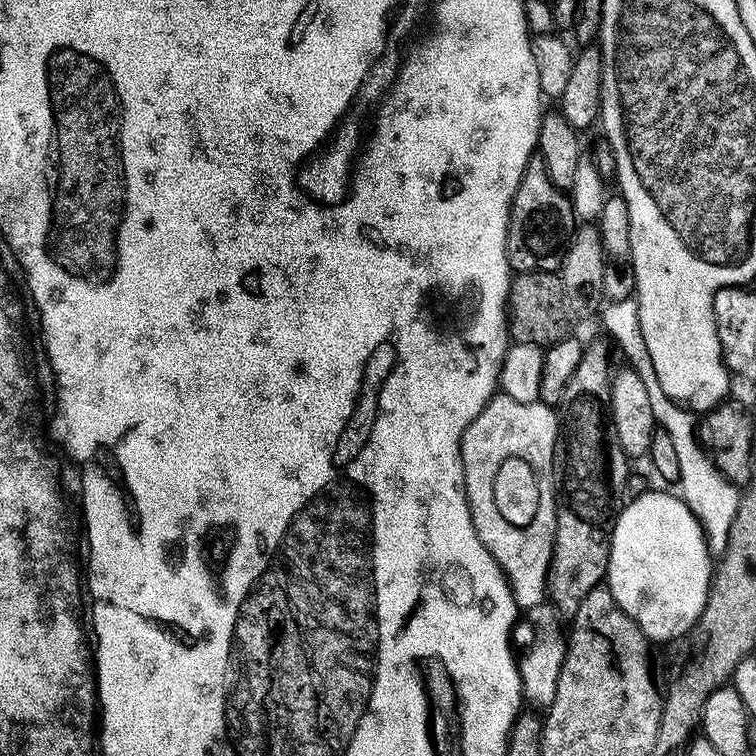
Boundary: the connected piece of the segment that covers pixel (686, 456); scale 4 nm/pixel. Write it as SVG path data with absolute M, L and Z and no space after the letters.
M655 378L649 379L647 386L650 394L650 406L652 413L656 415L657 425L670 434L670 438L674 442L674 450L678 450L678 466L684 471L685 488L687 488L687 506L696 515L697 520L704 525L705 537L713 545L723 545L730 526L734 522L735 512L739 508L741 493L735 483L728 480L722 482L717 479L716 473L713 472L716 464L713 461L704 460L705 449L701 445L696 445L696 440L692 437L693 413L685 410L679 403L669 400Z

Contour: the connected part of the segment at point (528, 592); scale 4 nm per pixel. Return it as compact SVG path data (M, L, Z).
M544 484L540 488L540 501L535 501L530 522L526 526L514 526L514 522L504 522L500 512L492 508L468 506L476 536L490 550L492 557L500 564L500 569L512 587L512 596L521 609L536 608L545 603L548 587L548 568L552 565L552 546L556 543L556 501L554 488Z

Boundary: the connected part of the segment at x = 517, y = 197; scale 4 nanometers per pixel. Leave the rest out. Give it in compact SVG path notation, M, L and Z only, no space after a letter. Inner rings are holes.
M533 154L526 162L518 190L512 199L512 209L508 212L508 237L504 254L513 273L555 273L577 227L578 216L573 212L571 199L548 177L544 159Z

